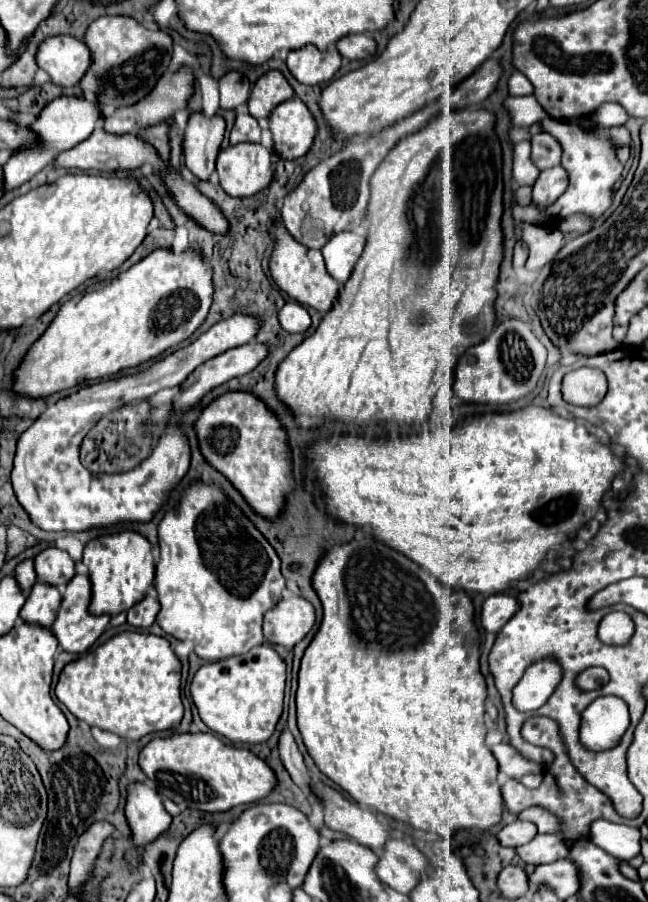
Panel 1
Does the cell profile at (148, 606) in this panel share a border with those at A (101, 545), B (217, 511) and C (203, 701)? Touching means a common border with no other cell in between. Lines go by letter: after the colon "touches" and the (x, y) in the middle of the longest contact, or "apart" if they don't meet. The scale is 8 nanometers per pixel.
A: touches (137, 602)
B: touches (159, 610)
C: apart

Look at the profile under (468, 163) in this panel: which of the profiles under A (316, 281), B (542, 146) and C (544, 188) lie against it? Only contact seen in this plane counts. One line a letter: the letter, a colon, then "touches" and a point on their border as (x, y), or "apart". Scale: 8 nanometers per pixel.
A: touches (336, 301)
B: apart
C: apart

